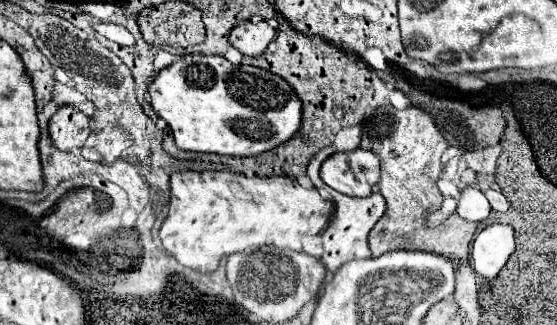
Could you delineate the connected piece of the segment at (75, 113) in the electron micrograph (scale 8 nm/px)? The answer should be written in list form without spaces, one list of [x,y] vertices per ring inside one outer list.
[[[61,106],[49,120],[49,134],[55,148],[63,152],[77,152],[89,136],[89,116],[73,106]]]

